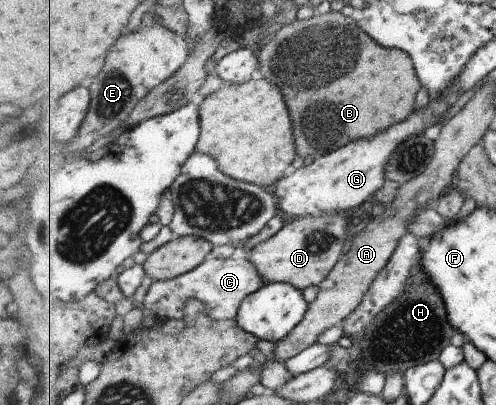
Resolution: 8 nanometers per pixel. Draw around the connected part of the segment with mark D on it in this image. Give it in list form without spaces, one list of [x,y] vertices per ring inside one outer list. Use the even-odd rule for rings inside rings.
[[[337,212],[308,215],[287,221],[278,234],[255,245],[247,257],[254,263],[263,283],[290,283],[305,290],[320,286],[331,275],[339,263],[339,254],[345,254],[347,241],[353,232],[350,220],[347,217],[345,220]]]

